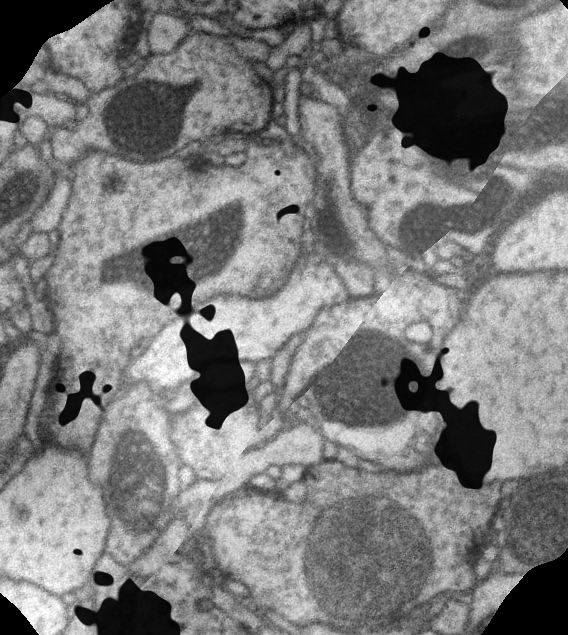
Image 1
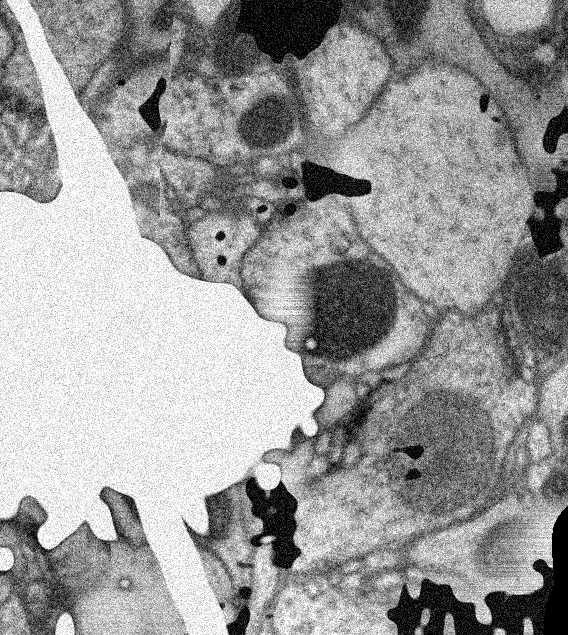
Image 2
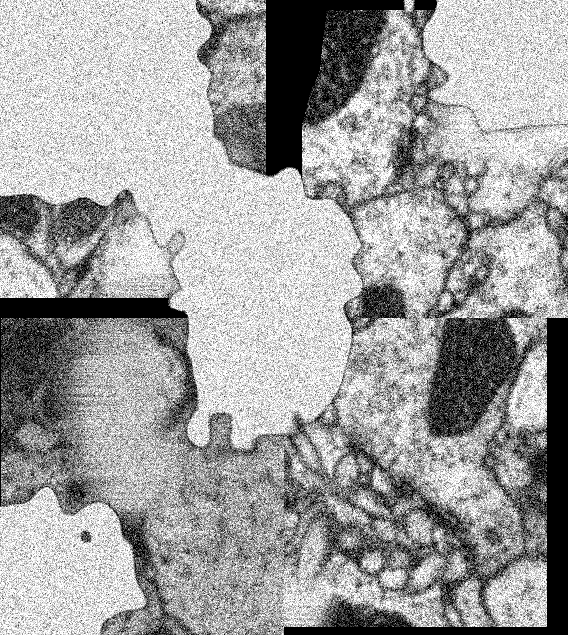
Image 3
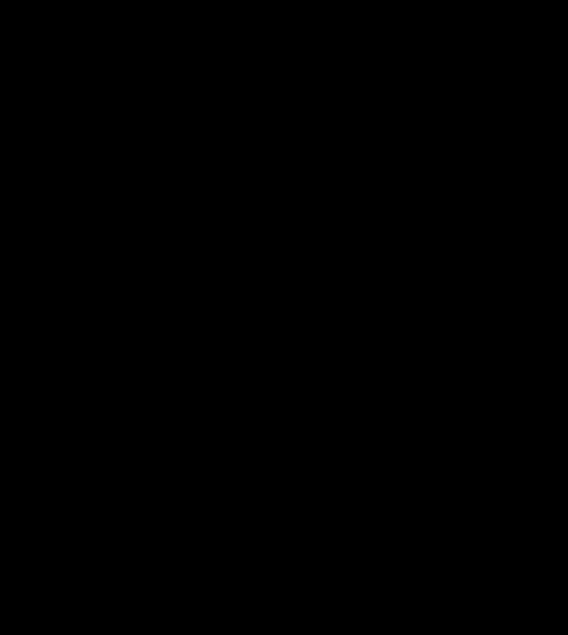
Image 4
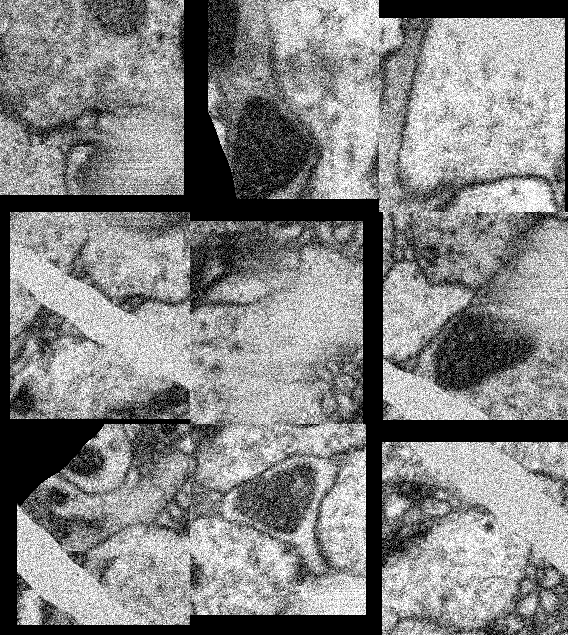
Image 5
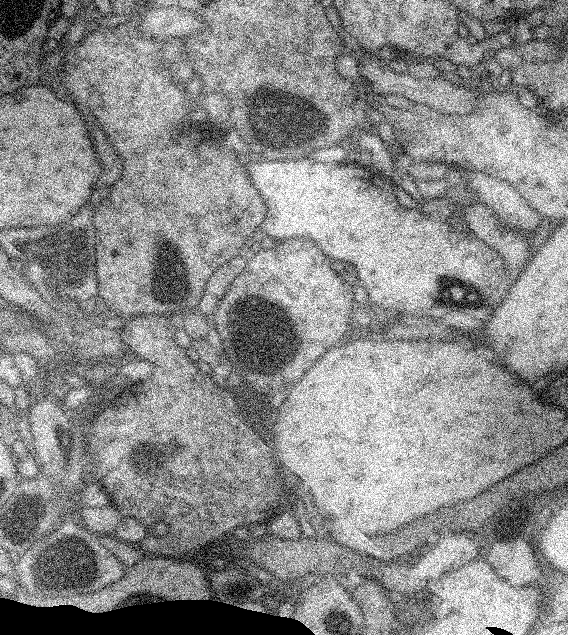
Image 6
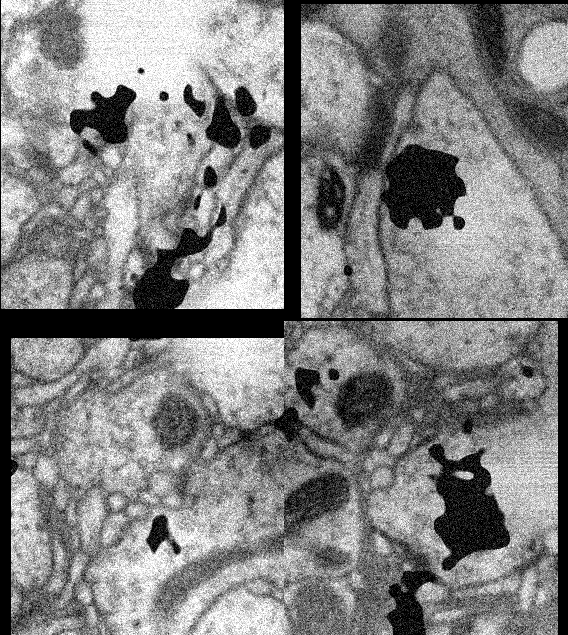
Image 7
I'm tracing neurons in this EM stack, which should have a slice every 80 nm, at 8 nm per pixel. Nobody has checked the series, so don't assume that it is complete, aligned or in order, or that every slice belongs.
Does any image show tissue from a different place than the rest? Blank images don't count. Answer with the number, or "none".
none

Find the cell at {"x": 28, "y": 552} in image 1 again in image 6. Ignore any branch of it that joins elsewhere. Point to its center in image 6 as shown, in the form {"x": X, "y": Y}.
{"x": 26, "y": 161}

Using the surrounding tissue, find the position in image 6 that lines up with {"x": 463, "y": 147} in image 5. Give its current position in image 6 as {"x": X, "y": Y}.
{"x": 492, "y": 423}

